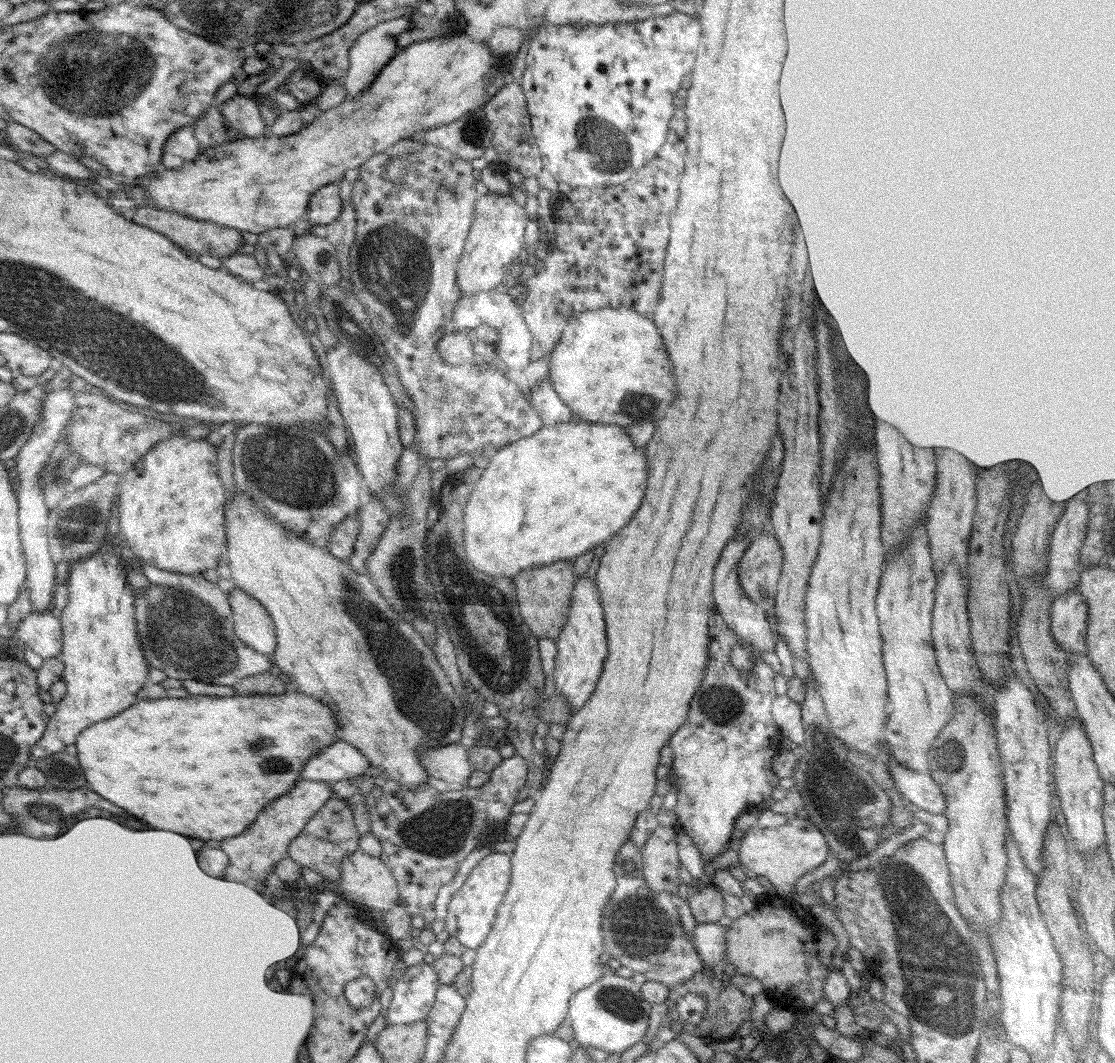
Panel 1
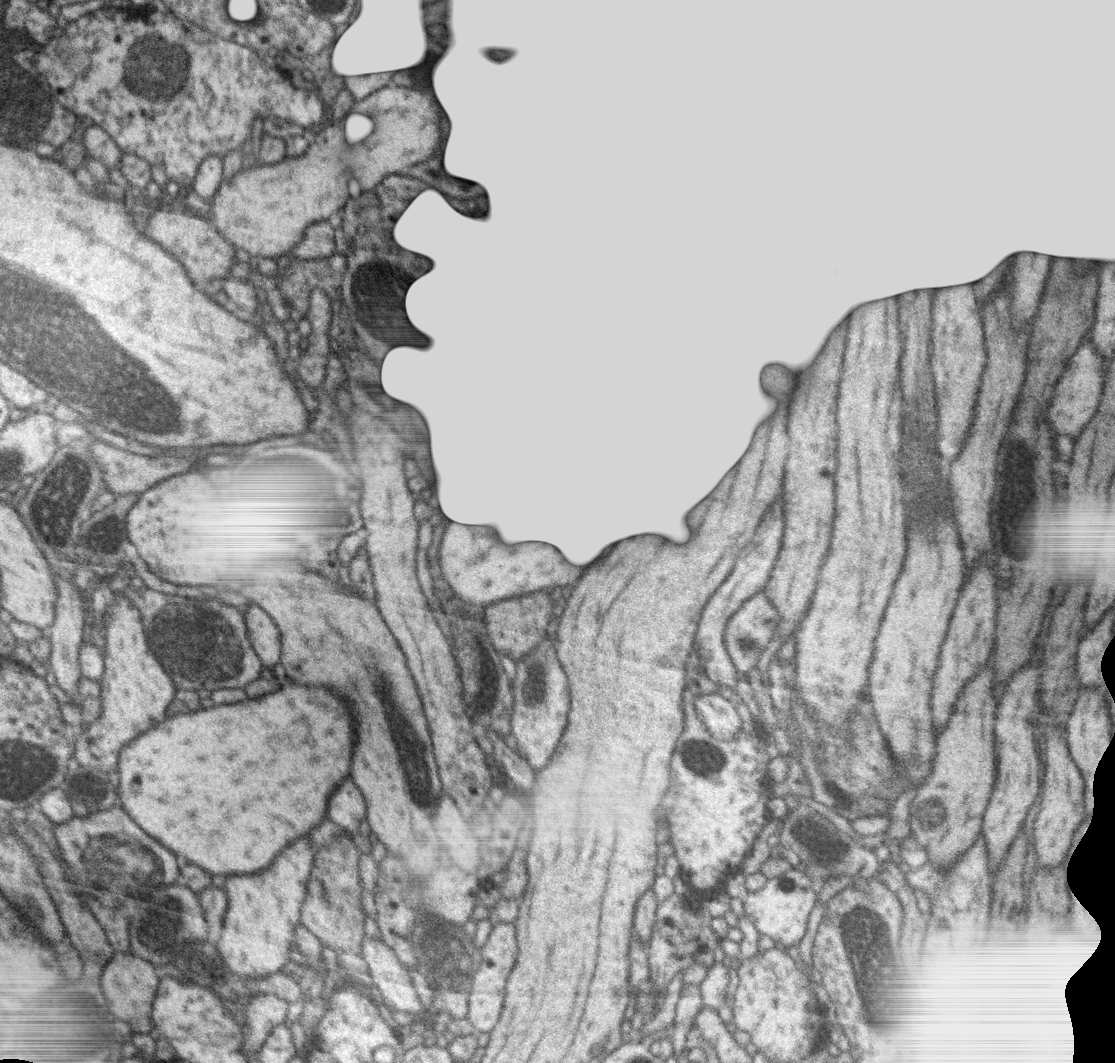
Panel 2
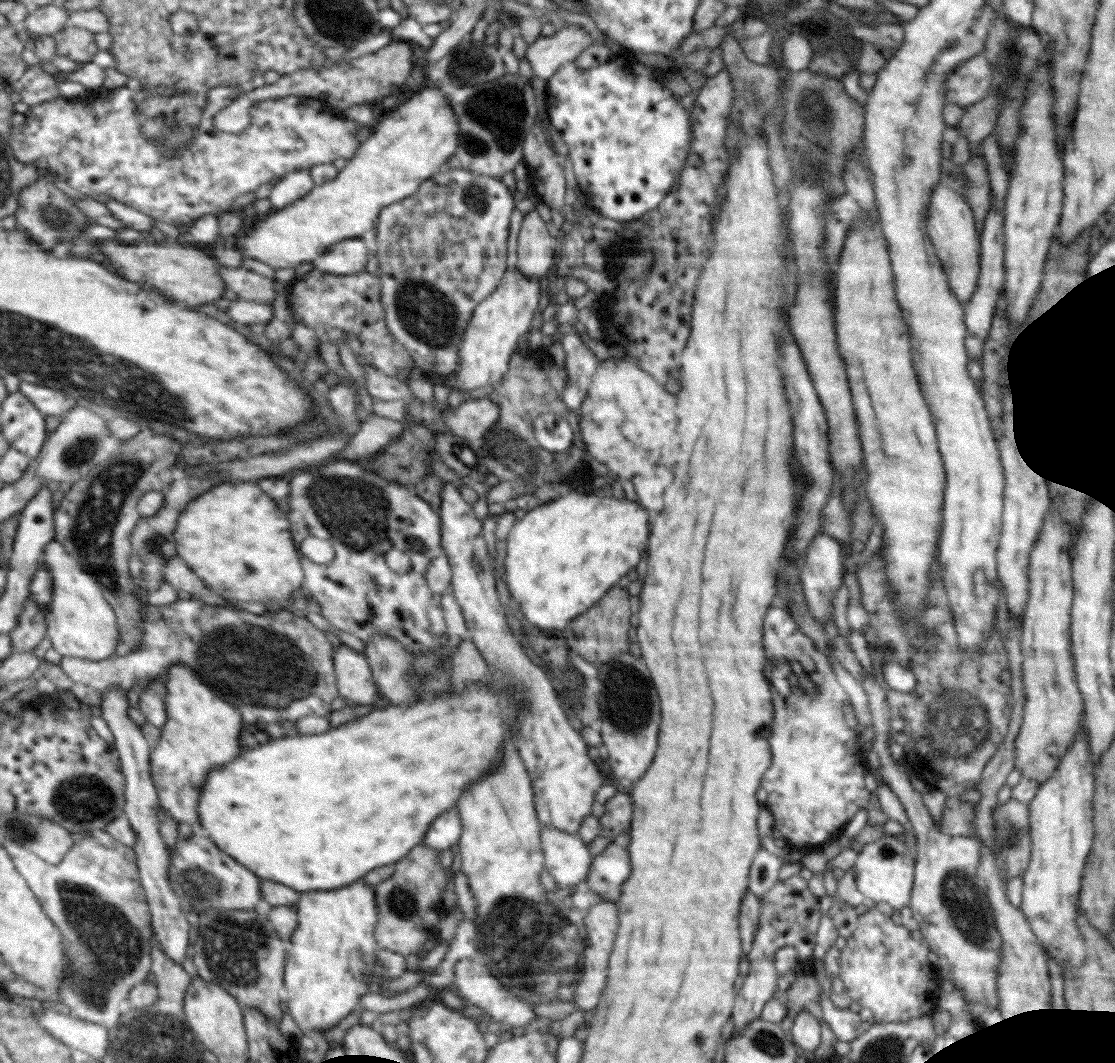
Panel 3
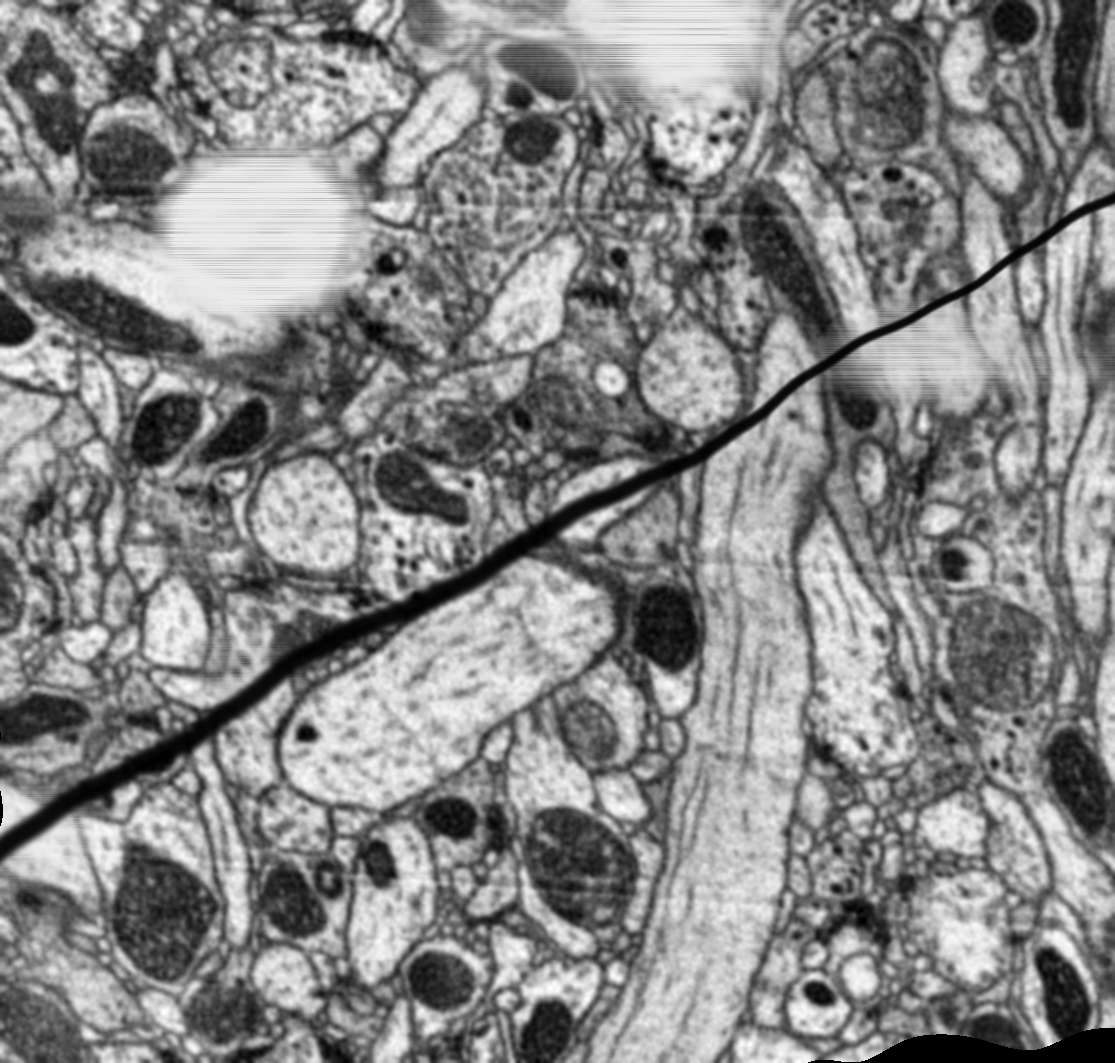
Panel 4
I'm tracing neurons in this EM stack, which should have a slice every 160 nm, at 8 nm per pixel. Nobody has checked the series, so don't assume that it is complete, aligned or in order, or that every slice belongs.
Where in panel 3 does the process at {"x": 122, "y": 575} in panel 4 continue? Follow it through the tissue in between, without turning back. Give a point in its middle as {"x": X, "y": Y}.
{"x": 32, "y": 625}

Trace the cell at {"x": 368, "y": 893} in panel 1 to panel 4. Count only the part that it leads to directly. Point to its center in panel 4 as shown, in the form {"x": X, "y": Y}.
{"x": 573, "y": 940}

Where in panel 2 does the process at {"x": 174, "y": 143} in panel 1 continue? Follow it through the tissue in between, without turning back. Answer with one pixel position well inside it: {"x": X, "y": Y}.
{"x": 209, "y": 176}

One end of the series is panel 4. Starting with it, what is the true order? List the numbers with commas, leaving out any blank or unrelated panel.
4, 3, 2, 1

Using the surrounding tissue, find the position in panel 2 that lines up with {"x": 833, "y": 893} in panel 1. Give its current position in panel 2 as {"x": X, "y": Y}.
{"x": 813, "y": 945}

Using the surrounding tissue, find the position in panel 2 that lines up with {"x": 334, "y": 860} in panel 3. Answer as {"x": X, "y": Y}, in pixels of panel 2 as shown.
{"x": 258, "y": 837}

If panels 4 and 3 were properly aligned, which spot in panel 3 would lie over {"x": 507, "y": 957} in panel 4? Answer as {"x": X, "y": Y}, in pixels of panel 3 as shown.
{"x": 447, "y": 1048}

